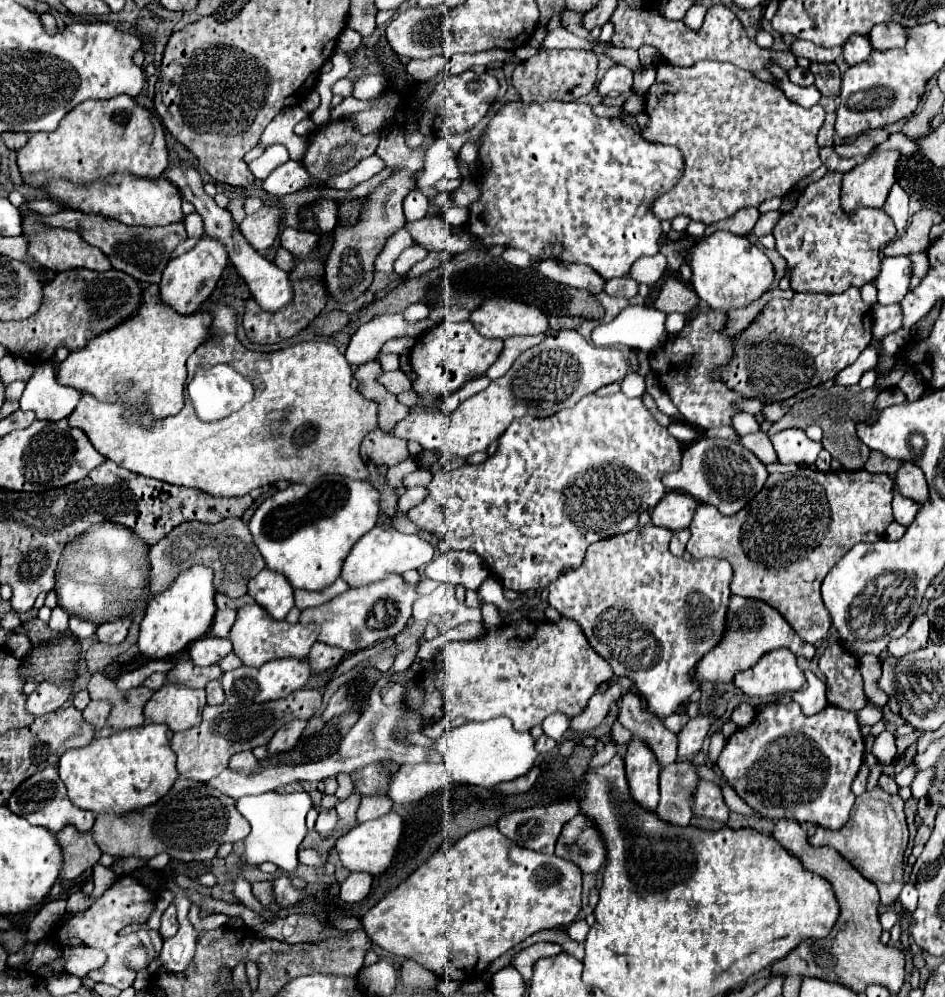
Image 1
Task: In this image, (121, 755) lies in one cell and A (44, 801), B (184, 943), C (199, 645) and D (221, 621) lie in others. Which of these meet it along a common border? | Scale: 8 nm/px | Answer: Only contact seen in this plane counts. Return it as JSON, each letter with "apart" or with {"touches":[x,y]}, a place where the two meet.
{"A":{"touches":[69,797]},"B":"apart","C":"apart","D":"apart"}

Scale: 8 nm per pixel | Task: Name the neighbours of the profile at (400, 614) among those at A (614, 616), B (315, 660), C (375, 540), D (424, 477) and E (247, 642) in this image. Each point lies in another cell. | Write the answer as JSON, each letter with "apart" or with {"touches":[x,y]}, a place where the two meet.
{"A":"apart","B":{"touches":[333,645]},"C":{"touches":[375,581]},"D":"apart","E":{"touches":[309,623]}}

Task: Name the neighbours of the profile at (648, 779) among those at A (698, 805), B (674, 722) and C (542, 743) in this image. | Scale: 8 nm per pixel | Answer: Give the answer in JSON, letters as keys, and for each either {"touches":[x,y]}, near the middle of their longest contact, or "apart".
{"A":"apart","B":"apart","C":"apart"}

